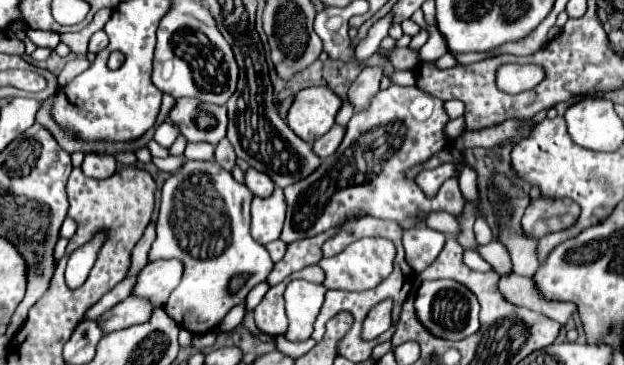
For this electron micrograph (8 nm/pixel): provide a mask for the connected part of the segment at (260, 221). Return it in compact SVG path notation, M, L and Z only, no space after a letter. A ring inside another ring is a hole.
M275 188L269 198L253 198L251 202L251 236L259 244L269 244L279 238L285 220L287 202L283 190Z

